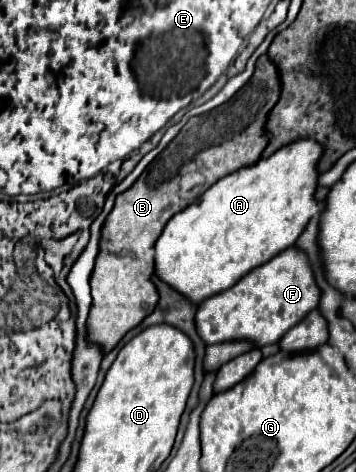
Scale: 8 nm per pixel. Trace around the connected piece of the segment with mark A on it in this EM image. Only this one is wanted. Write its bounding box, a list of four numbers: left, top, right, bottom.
[155,139,323,303]

